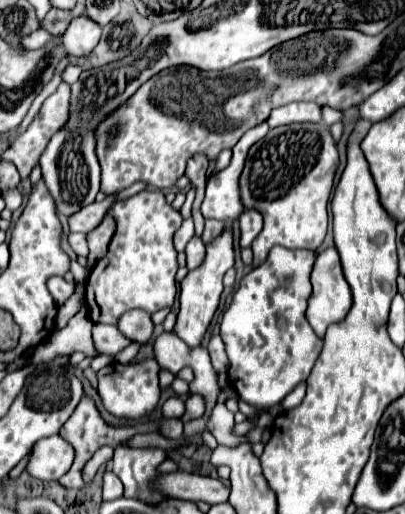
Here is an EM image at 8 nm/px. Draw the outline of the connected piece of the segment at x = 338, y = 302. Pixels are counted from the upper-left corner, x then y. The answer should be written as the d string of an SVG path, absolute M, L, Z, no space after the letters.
M329 247L329 249L323 249L317 253L317 261L315 261L315 267L311 273L311 283L313 283L313 293L311 293L309 307L307 307L307 319L313 327L313 331L319 337L323 337L327 327L331 323L337 323L339 319L343 319L351 309L351 289L343 277L341 261L339 261L335 247Z

